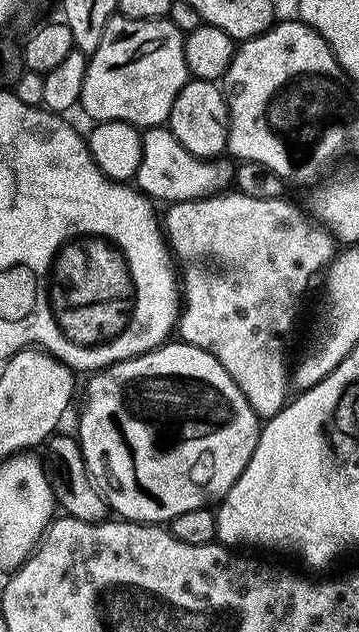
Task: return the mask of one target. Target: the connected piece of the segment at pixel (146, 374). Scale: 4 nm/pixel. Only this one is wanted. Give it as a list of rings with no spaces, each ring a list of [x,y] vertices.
[[[170,340],[164,346],[156,346],[151,352],[135,356],[131,360],[116,362],[105,370],[98,370],[92,375],[89,387],[85,390],[85,407],[81,410],[81,419],[77,422],[75,437],[81,446],[81,455],[85,461],[85,472],[93,479],[98,490],[105,495],[108,509],[113,510],[118,519],[126,522],[147,522],[150,524],[168,524],[175,516],[183,516],[183,512],[191,512],[195,508],[206,508],[210,504],[220,503],[225,493],[239,480],[243,468],[251,460],[255,452],[255,444],[261,435],[262,419],[251,408],[247,396],[239,392],[239,384],[227,376],[227,368],[211,356],[203,348],[193,346],[190,342]]]

